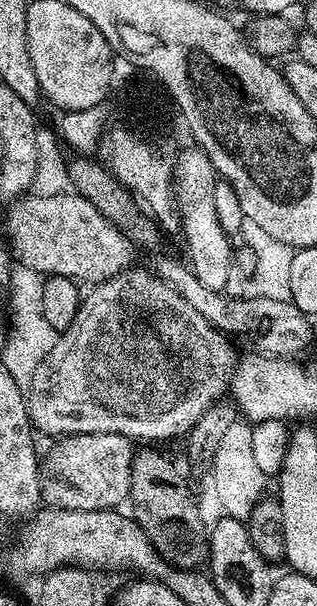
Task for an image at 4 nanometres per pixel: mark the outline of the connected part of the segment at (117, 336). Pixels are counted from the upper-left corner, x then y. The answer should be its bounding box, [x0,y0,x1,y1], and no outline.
[26,270,294,442]

